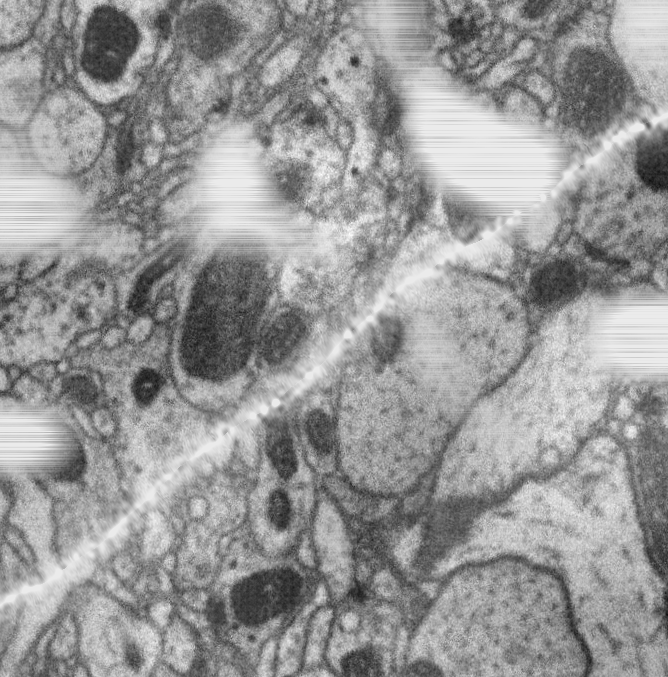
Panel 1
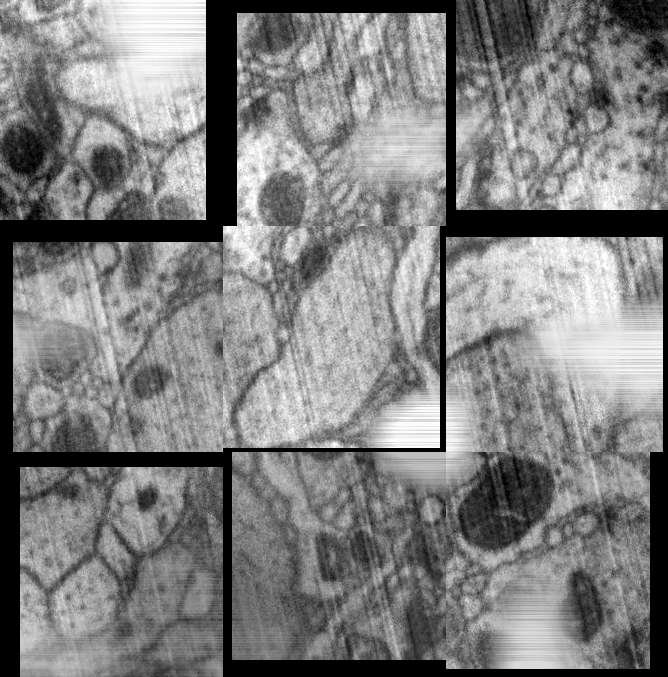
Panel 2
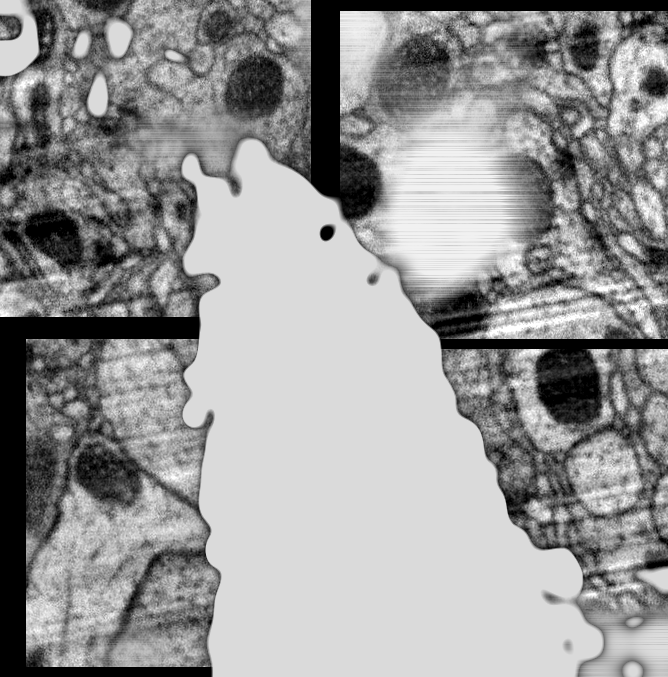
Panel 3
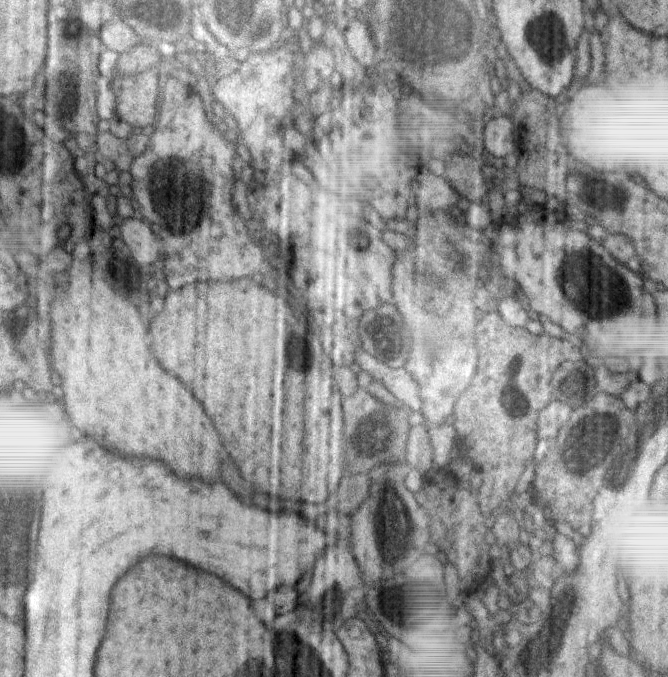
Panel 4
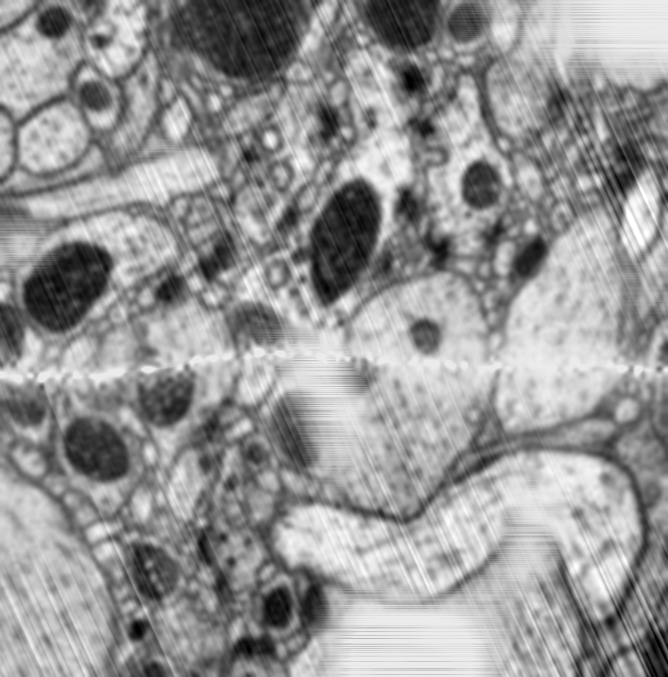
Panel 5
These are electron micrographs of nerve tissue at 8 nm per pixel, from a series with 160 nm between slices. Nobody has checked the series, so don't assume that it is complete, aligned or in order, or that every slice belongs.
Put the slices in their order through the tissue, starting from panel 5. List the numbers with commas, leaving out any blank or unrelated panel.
5, 2, 4, 1, 3

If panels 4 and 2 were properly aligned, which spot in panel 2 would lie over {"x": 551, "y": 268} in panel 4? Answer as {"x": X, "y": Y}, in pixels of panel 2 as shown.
{"x": 543, "y": 485}

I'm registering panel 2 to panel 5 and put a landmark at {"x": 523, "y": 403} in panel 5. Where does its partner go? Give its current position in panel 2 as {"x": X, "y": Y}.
{"x": 281, "y": 400}

